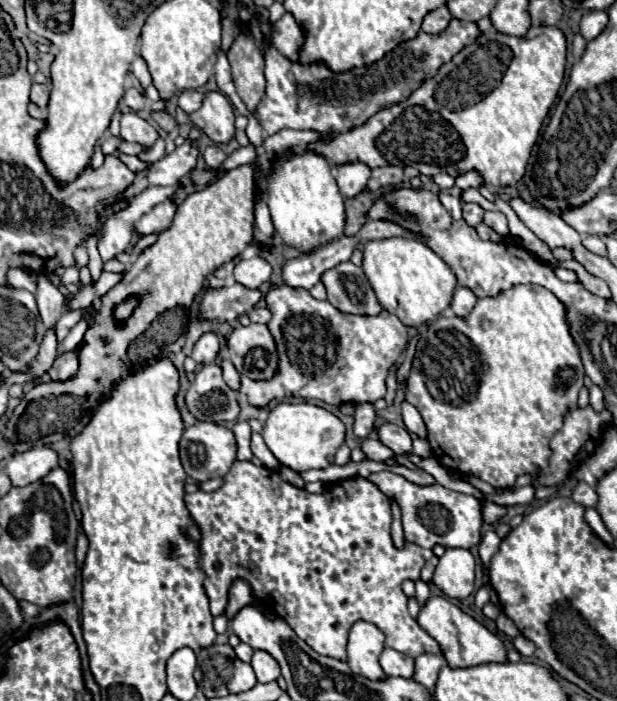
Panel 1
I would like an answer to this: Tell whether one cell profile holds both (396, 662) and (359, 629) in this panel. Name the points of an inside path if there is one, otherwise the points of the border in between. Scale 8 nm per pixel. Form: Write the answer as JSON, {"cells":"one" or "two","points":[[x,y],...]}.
{"cells":"two","points":[[386,647],[383,650],[383,653],[379,656],[379,664],[381,665],[381,668],[383,669],[383,672],[385,672],[386,676]]}

